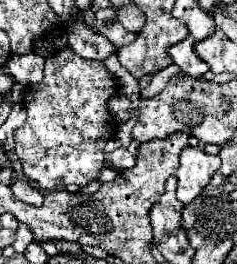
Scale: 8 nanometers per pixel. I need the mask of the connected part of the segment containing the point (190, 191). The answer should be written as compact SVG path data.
M186 147L180 155L180 169L176 173L178 177L178 199L188 205L192 199L196 199L202 189L210 183L212 175L220 167L218 155L208 155L198 147Z

